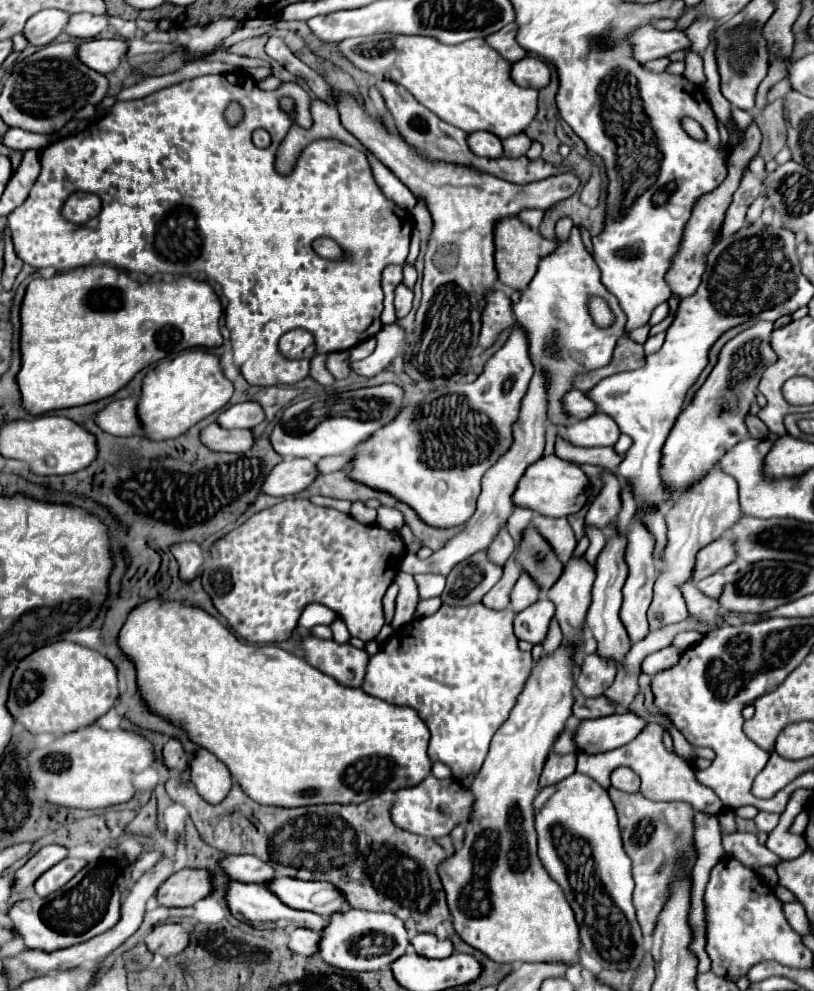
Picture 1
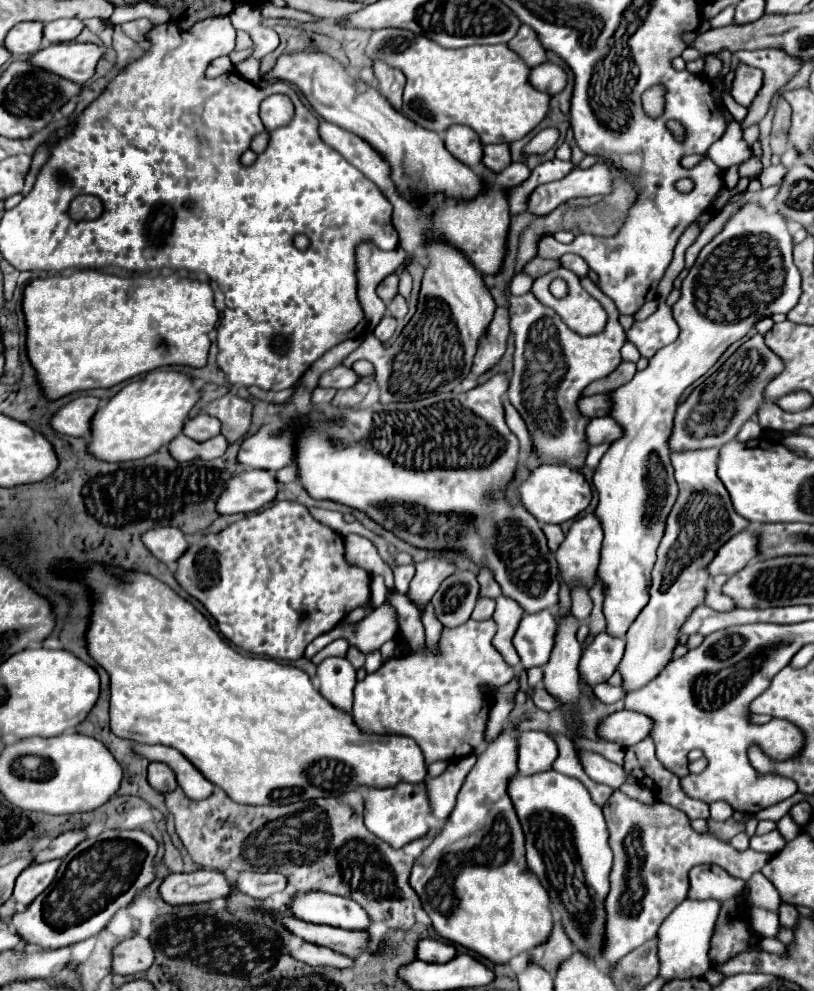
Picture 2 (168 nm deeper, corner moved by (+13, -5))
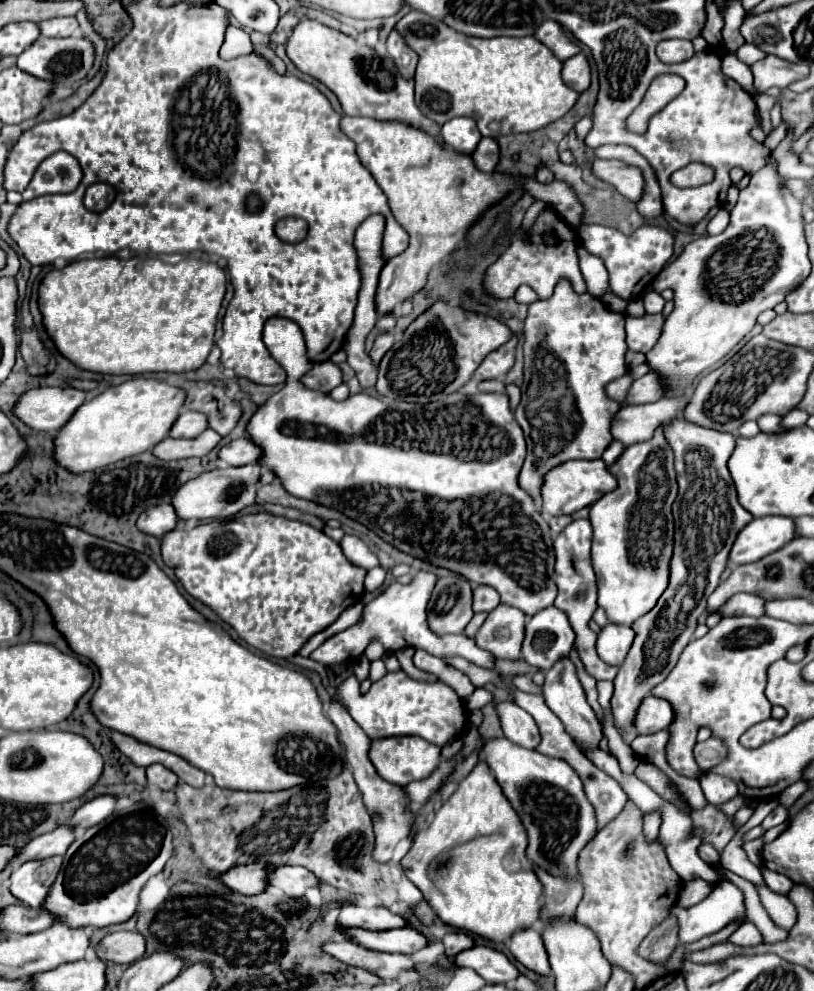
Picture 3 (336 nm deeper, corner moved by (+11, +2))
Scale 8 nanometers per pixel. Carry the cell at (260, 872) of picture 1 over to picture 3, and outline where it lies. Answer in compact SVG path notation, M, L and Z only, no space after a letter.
M282 865L282 867L276 867L276 871L270 875L270 885L276 889L282 889L288 897L296 899L296 897L304 897L308 887L318 887L320 881L308 869Z

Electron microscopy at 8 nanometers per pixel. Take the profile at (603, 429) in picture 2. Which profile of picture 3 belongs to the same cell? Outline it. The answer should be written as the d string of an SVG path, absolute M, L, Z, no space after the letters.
M688 395L664 397L656 403L628 405L612 421L612 435L624 445L650 441L656 427L678 419L688 405Z

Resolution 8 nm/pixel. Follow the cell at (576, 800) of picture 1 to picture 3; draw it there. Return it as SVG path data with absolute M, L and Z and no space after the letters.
M506 737L486 739L480 749L480 759L490 767L502 793L526 827L528 859L556 877L578 875L578 853L596 835L596 817L594 807L586 801L576 771L562 759L522 749L512 741L506 741Z

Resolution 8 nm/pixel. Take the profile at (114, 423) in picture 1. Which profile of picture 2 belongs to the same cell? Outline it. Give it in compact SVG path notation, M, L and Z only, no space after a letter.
M80 396L66 404L54 418L52 426L68 436L88 436L90 424L100 406L100 398L94 396Z

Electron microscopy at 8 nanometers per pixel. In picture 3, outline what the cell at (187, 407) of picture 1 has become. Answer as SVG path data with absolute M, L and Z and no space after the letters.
M138 377L118 387L110 387L94 399L84 401L82 409L78 409L66 427L58 431L54 439L54 461L64 465L64 469L70 469L70 473L88 473L102 465L112 465L114 461L144 453L168 437L182 401L182 389L156 379Z

